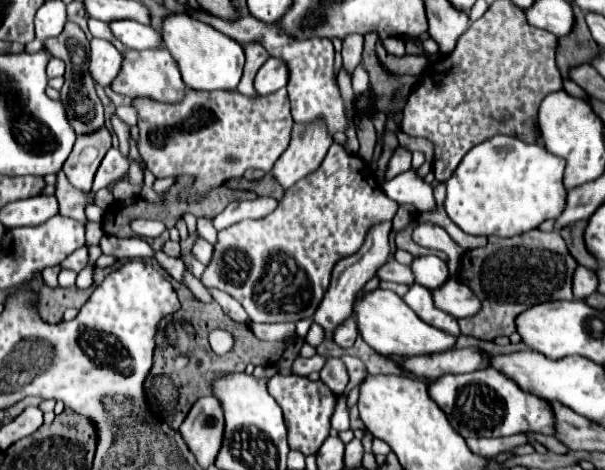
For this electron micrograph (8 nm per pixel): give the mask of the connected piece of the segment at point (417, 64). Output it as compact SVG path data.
M381 40L377 42L377 48L375 48L375 50L377 50L377 56L379 56L379 60L383 62L383 66L385 66L389 72L397 75L421 74L429 63L423 56L405 55L403 57L397 57L393 56L393 54L387 54L387 52L383 50Z

